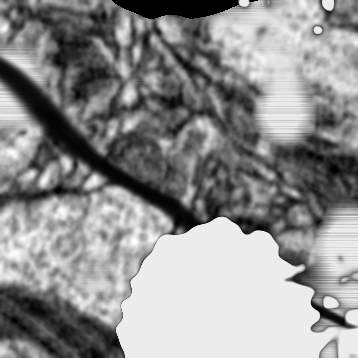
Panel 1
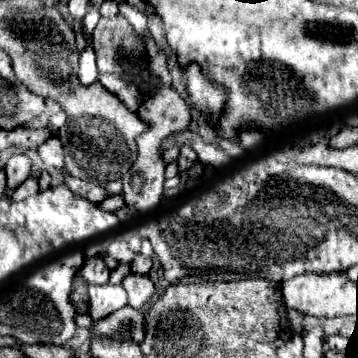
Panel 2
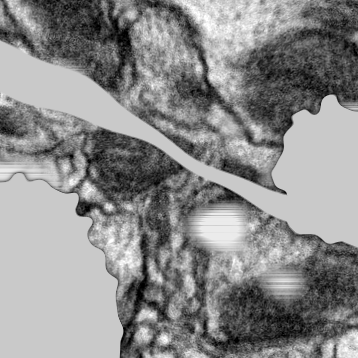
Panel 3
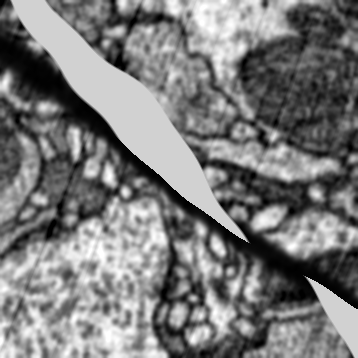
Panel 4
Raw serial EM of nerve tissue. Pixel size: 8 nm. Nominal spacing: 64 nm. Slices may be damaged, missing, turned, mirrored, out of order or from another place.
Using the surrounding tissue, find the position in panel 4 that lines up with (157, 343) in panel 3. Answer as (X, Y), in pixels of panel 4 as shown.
(195, 316)

